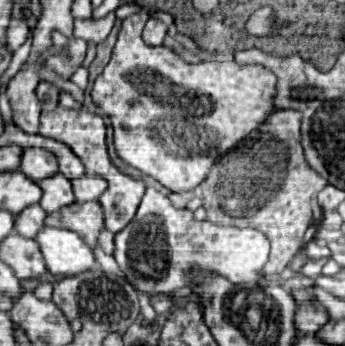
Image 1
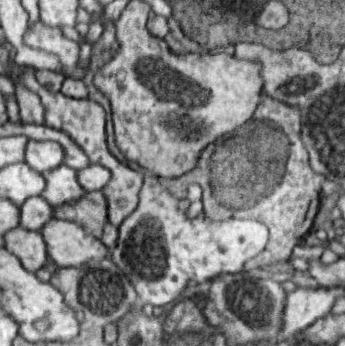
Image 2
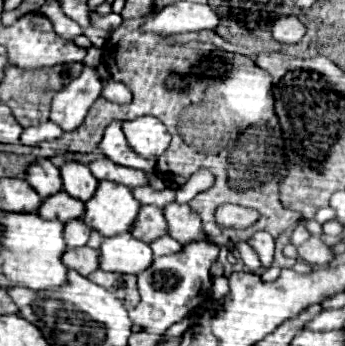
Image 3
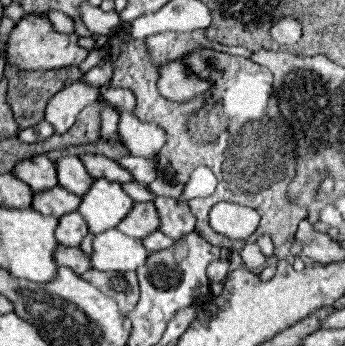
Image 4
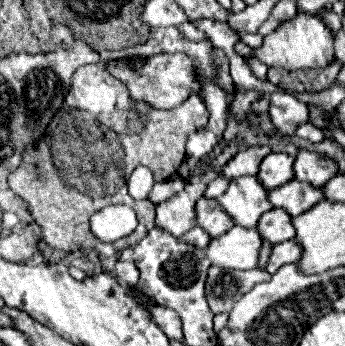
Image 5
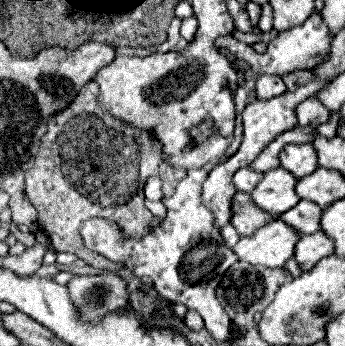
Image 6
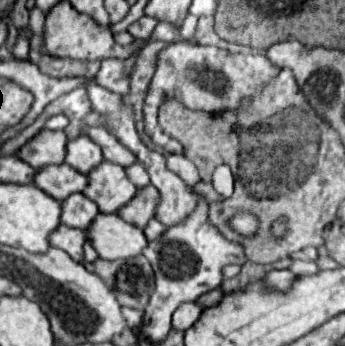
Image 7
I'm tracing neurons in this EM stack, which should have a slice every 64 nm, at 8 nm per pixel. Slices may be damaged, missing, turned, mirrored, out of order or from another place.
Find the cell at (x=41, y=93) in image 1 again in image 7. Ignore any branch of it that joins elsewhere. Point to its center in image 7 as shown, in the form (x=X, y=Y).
(x=57, y=68)

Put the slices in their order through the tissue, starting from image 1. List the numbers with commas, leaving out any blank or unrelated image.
1, 2, 6, 7, 5, 4, 3

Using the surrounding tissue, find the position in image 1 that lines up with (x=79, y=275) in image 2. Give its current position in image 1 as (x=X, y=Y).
(x=81, y=286)

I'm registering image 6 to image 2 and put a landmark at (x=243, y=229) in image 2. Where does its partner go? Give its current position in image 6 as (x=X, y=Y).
(x=102, y=225)

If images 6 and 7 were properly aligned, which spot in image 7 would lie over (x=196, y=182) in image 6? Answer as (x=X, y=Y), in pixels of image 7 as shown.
(x=182, y=174)

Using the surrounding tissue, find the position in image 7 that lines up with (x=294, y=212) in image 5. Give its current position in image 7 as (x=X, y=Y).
(x=66, y=201)

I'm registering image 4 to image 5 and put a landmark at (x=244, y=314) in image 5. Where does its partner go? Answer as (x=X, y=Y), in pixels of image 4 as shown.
(x=100, y=314)

